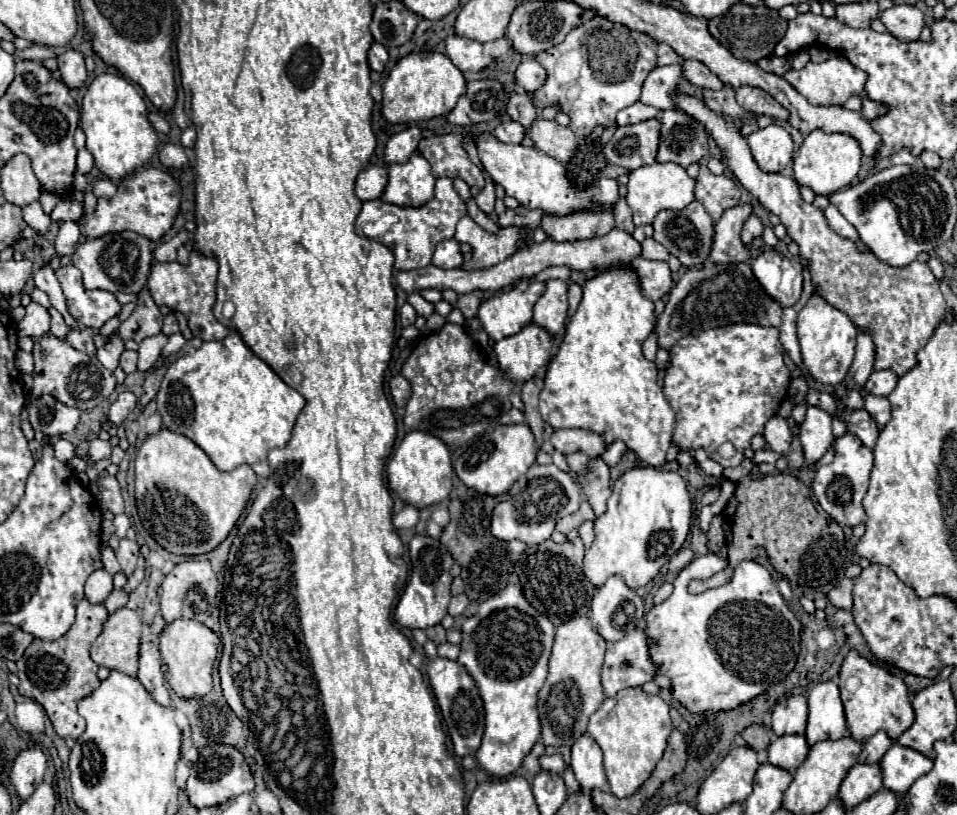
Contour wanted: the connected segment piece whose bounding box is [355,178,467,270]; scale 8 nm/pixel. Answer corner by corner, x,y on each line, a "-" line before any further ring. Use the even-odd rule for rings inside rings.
437,178
435,196
423,206
395,206
383,200
363,202
361,214
357,216
355,230
361,236
371,236
377,242
385,244
395,256
397,270
415,270
431,264
431,256
435,246
441,240
455,236
457,222
467,214
465,202
459,198
457,190
453,188
451,178

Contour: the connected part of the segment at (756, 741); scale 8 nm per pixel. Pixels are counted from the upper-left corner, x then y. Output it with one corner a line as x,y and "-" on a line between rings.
753,724
753,726
747,726
741,736
745,738
745,742
753,748
753,750
761,750
761,748
767,748
771,738
773,738
773,730
763,726
763,724

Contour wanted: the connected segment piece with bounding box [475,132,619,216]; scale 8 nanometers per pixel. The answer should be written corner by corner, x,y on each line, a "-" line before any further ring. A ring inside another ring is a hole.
491,132
475,134
477,154
483,168
491,174
491,178
505,188
509,196
513,196
519,204
527,208
541,208
547,214
569,214
575,210
611,210
619,198
619,182
615,178
599,178
595,186
575,188
567,178
565,164
553,160
551,156
537,152
533,146
523,144
505,144
497,140

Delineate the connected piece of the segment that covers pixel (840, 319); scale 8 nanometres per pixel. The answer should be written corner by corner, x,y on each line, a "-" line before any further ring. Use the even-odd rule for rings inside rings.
813,294
797,316
797,336
801,344
803,364
807,366
811,376
823,384
839,384
845,378
855,356
857,328
853,326
851,318
831,306
823,296

